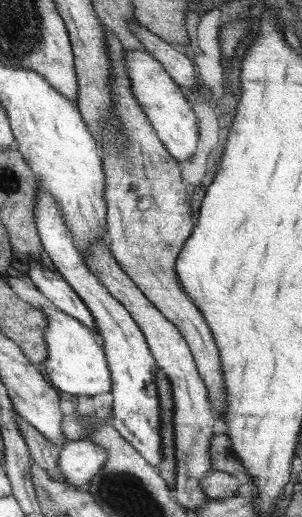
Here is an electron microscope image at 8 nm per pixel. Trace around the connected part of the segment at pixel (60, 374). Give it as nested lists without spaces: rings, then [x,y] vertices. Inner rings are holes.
[[[54,303],[52,306],[40,306],[39,309],[46,313],[48,319],[45,332],[48,358],[42,362],[44,364],[42,368],[51,383],[60,391],[73,395],[96,396],[111,392],[112,371],[104,350],[103,339],[99,334],[92,332],[87,324],[75,316],[70,316]]]

